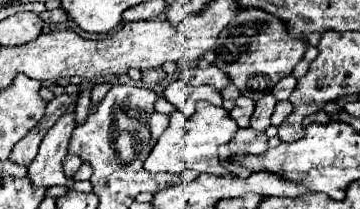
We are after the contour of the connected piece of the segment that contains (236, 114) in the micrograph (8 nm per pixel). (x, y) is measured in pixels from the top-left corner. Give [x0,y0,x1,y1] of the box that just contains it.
[229,95,255,127]

